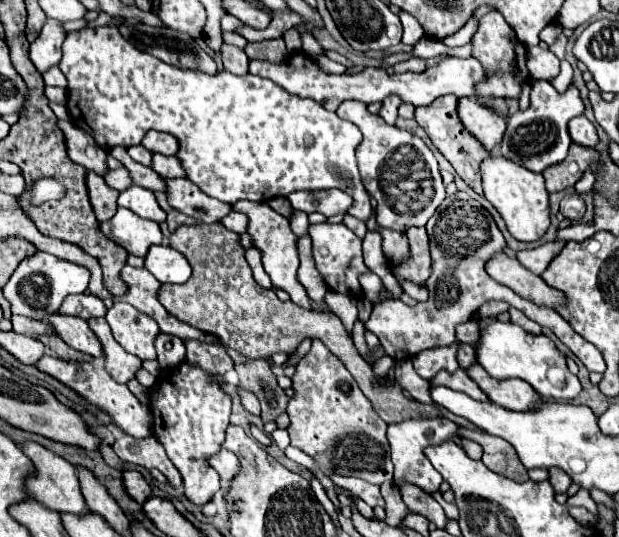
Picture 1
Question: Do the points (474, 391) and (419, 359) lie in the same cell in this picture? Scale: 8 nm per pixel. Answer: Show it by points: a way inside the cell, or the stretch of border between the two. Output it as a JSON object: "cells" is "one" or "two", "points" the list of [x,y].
{"cells":"two","points":[[430,381],[442,370],[453,374],[459,367]]}

